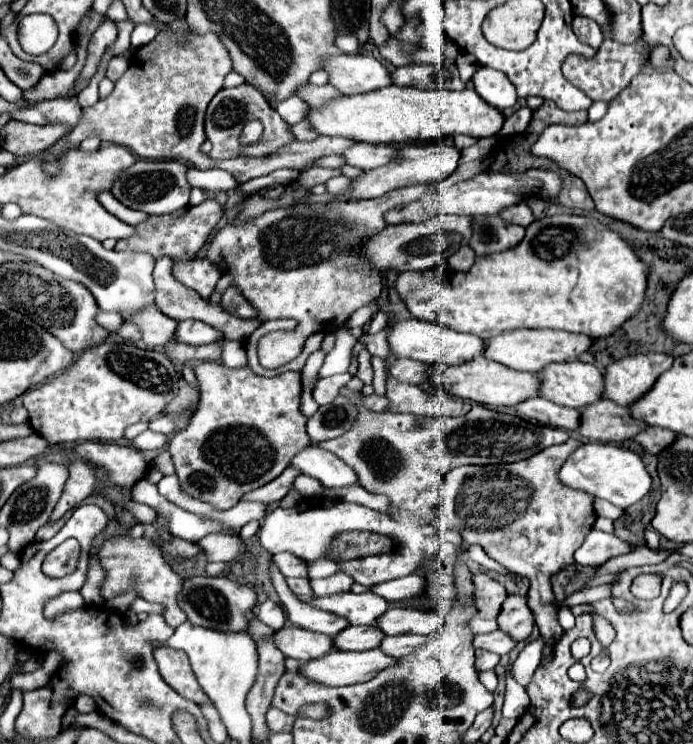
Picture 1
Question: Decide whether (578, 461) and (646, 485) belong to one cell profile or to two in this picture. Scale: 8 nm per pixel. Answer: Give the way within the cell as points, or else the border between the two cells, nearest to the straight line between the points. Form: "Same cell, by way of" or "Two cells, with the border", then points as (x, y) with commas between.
Same cell, by way of (612, 474)

